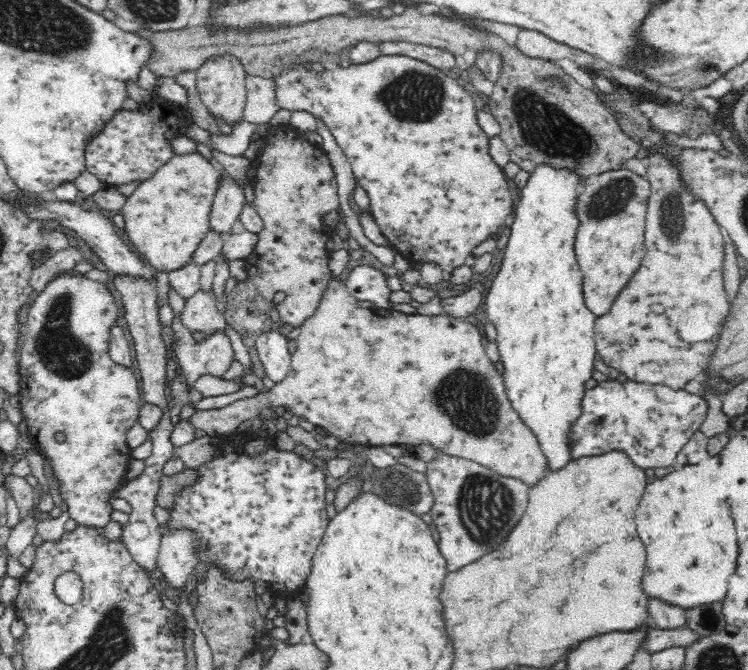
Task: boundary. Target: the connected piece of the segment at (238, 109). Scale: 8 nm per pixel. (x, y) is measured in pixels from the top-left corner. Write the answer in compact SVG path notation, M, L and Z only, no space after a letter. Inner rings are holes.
M230 52L211 54L194 70L194 74L196 74L196 92L209 112L222 117L227 123L238 122L240 115L243 114L246 94L246 72L242 61Z

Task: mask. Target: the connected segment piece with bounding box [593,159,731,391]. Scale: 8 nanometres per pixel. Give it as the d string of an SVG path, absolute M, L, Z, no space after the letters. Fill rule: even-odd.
M652 159L647 162L647 174L645 175L651 181L652 197L648 204L647 215L645 216L646 250L648 254L644 256L644 261L640 269L630 277L630 282L624 285L624 288L616 295L610 308L600 316L595 318L593 326L593 339L595 349L604 361L606 366L613 368L619 374L624 374L628 381L636 384L650 384L652 386L664 386L670 390L683 390L688 382L694 379L700 379L712 354L718 348L720 336L727 327L728 316L730 316L731 303L728 302L726 288L724 288L724 238L720 235L720 229L713 224L712 217L699 203L693 203L686 197L685 193L677 186L677 173L673 171L672 165L668 161ZM660 306L660 312L654 312L654 308Z

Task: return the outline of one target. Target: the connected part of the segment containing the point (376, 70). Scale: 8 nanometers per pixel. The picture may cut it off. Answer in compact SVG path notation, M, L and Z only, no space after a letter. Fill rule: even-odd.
M382 55L374 60L354 63L349 66L342 66L340 63L334 68L324 68L319 65L301 63L292 61L284 65L279 73L271 77L273 84L273 99L275 107L279 111L298 114L310 114L314 116L324 128L330 132L340 150L346 155L348 163L352 167L352 172L357 186L360 186L369 194L372 204L372 217L380 227L382 234L389 242L399 250L401 255L410 261L419 261L420 263L433 263L440 267L442 279L446 280L454 268L465 265L465 258L472 254L476 246L480 246L484 240L500 236L501 231L505 229L504 220L513 213L514 196L507 186L507 177L503 169L496 164L491 156L490 142L491 138L480 127L478 122L478 112L474 98L464 89L463 83L448 78L446 72L436 68L421 60L416 60L411 56L404 55Z

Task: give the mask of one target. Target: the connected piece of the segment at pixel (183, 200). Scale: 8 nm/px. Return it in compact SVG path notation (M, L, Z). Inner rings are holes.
M186 152L186 154L171 156L165 164L152 173L152 176L140 182L128 198L124 209L120 211L125 218L125 229L135 250L138 250L142 256L146 256L159 271L168 272L186 266L192 252L209 232L209 216L223 178L222 172L200 152Z

